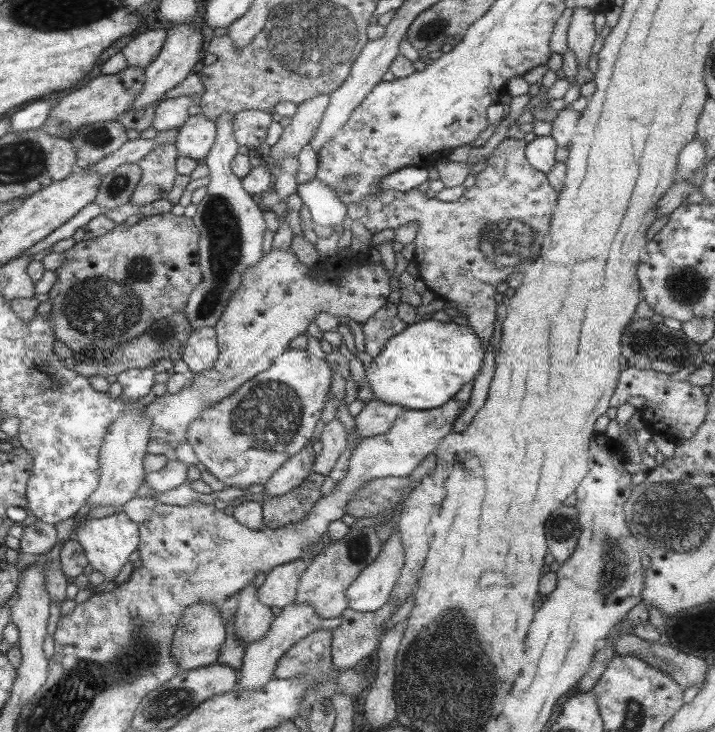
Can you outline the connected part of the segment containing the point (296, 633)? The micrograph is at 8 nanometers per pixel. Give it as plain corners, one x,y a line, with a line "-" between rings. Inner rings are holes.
310,602
306,604
292,604
282,608
281,614
275,619
268,635
254,643
248,643
245,648
244,664
239,672
241,680
237,687
241,692
258,691
270,680
273,680
274,670
277,668
280,658
294,644
302,641
312,632
318,630
334,630
341,624
341,618
320,619
317,618
317,611

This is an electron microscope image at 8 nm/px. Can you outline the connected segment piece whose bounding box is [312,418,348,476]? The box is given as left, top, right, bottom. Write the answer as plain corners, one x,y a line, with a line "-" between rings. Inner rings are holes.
337,418
326,424
324,431
319,436
320,442
322,442
322,450
316,456
312,471
328,476
336,465
338,457
348,447
347,436
348,431
345,425

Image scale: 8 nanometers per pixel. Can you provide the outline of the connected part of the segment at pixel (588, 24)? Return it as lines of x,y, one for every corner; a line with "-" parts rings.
574,8
572,20
567,32
567,48
578,58
577,82
582,85
594,80
594,72
588,69
588,60
592,54
592,46
596,40
596,28
594,28
594,12
592,8

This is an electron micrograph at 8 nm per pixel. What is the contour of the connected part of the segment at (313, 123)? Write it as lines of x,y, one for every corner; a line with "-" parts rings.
330,93
310,98
296,108
290,124
284,127
282,137
271,148
270,157
274,159
274,167
289,155
297,156
301,149
309,144
314,130
322,122
321,118
328,105
330,105

